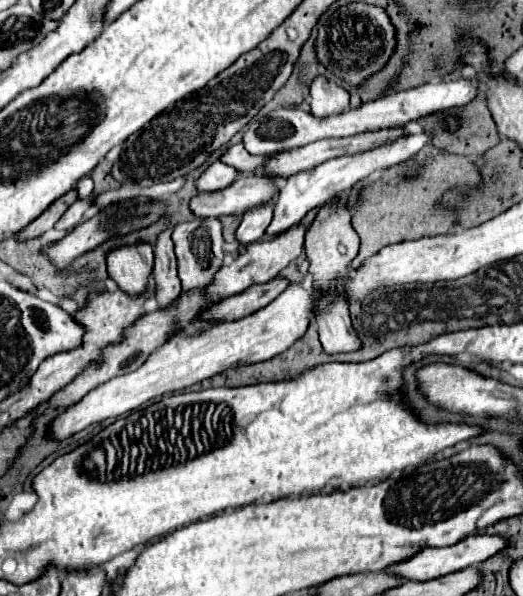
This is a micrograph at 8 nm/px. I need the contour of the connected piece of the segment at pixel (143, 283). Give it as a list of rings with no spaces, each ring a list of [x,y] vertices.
[[[137,242],[111,250],[107,254],[107,272],[123,292],[131,296],[145,292],[153,272],[153,246]]]

